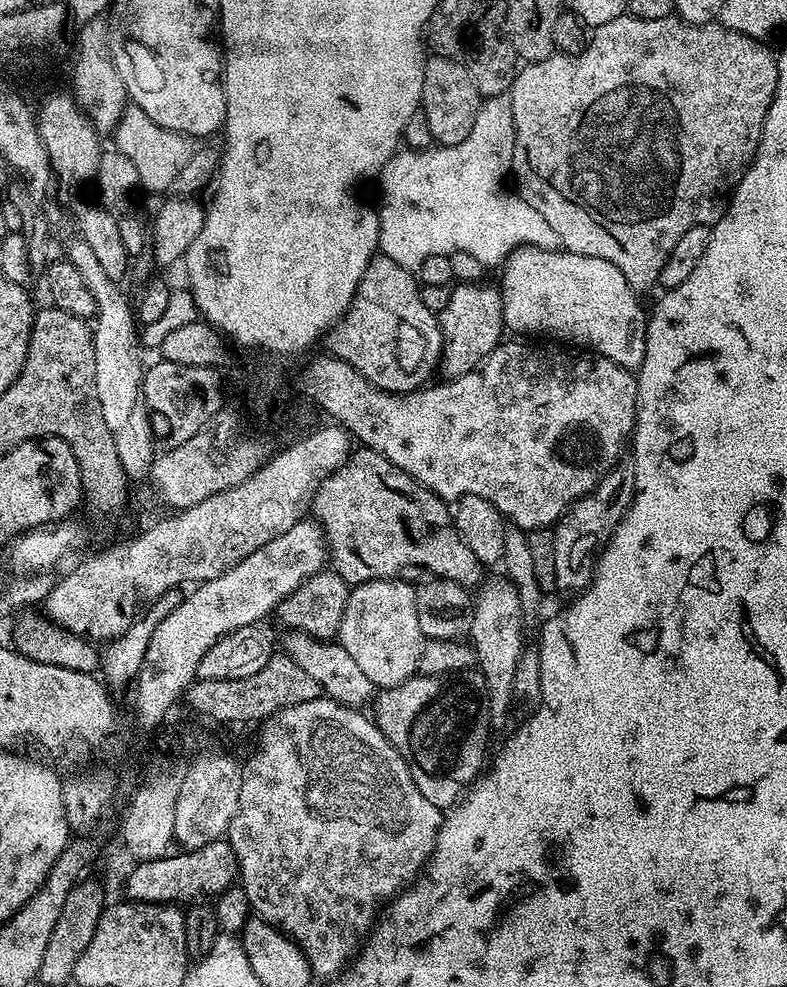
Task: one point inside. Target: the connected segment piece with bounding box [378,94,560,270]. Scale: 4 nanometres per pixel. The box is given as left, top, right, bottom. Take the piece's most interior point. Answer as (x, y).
(433, 202)

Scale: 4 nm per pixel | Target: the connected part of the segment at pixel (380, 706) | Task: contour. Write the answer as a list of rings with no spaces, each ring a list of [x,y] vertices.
[[[478,670],[469,671],[463,678],[465,680],[458,680],[462,678],[441,679],[439,676],[417,674],[398,686],[383,689],[374,700],[376,725],[380,727],[386,739],[392,743],[394,750],[402,754],[426,802],[434,802],[434,806],[441,810],[451,809],[460,803],[468,789],[485,771],[486,761],[489,759],[488,732],[491,733],[493,727],[486,682],[483,680],[483,674]]]

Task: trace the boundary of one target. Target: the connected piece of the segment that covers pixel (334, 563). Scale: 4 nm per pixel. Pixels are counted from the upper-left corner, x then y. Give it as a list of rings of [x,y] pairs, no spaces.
[[[357,447],[333,476],[327,476],[316,491],[310,512],[327,540],[331,571],[337,572],[349,586],[365,584],[367,580],[412,578],[415,572],[453,580],[469,590],[481,583],[482,565],[470,546],[460,540],[449,505],[374,450]]]

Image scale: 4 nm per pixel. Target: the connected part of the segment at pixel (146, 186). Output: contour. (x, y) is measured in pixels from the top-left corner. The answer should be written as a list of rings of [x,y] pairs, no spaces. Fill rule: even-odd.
[[[129,103],[121,120],[114,131],[115,151],[126,154],[130,162],[134,162],[134,170],[138,170],[140,188],[148,192],[168,192],[171,189],[174,178],[182,171],[182,166],[191,158],[194,151],[189,137],[181,132],[172,132],[168,128],[158,126],[158,122],[150,119],[137,104]]]

